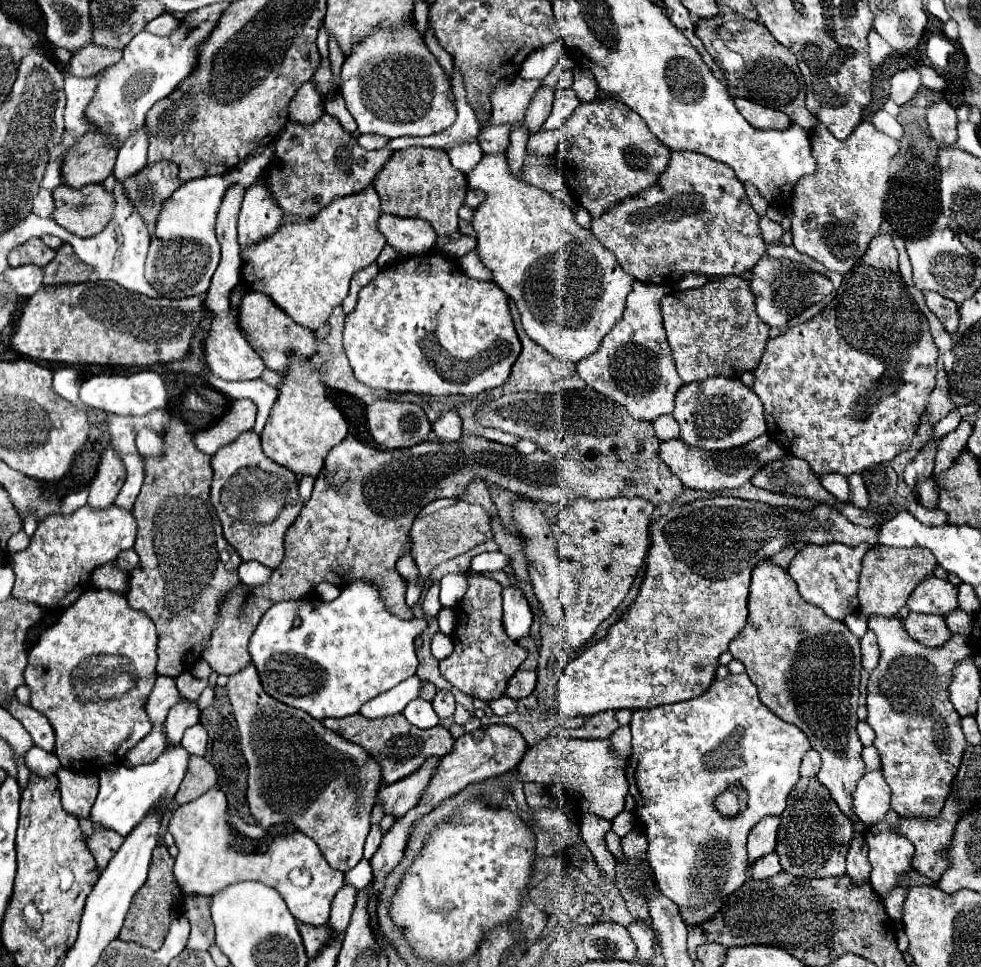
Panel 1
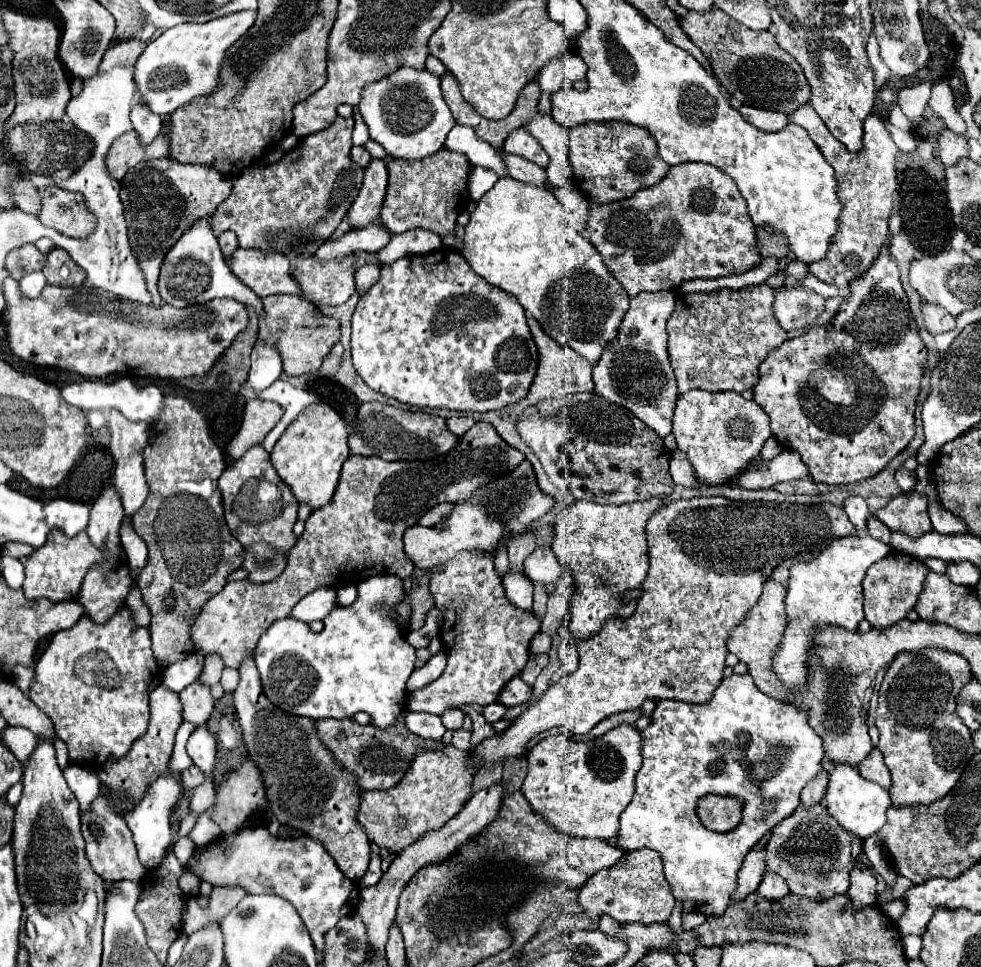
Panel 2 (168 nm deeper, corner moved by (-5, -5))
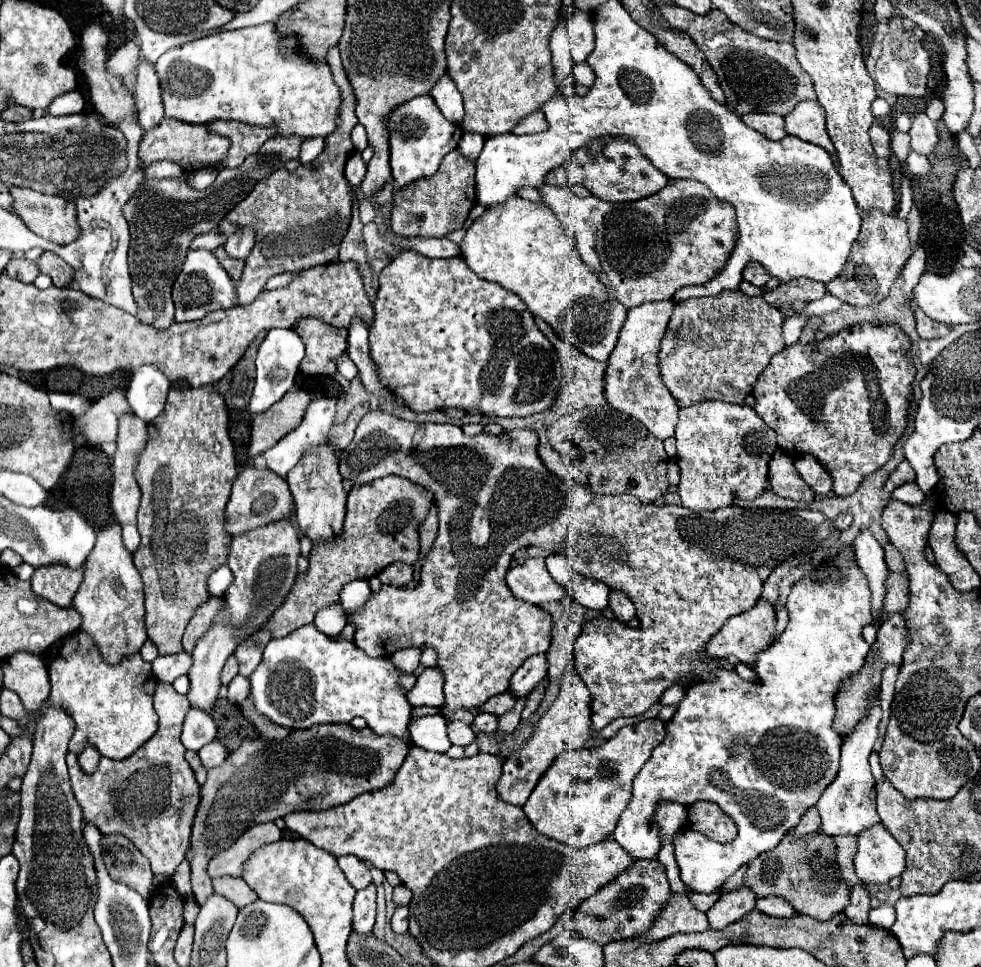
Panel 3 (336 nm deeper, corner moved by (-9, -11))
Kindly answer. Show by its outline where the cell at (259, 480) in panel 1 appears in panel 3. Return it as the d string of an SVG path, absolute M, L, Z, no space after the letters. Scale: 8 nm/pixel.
M252 464L244 466L234 484L232 484L232 494L226 506L226 530L236 536L250 532L258 526L266 526L270 522L280 522L288 520L294 514L294 504L292 504L292 494L282 476L276 476L270 468L254 468Z

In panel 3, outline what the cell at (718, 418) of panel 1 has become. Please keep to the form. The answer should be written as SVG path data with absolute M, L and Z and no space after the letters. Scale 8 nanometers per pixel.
M704 400L700 404L680 408L674 438L678 446L678 494L682 498L682 506L694 512L718 510L732 506L734 498L754 500L766 490L768 462L778 446L776 434L764 424L754 408L720 400Z

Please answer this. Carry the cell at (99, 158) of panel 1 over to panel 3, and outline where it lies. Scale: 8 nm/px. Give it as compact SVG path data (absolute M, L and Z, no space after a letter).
M162 118L160 126L156 126L154 130L148 130L142 136L140 146L138 146L138 160L140 160L142 170L146 168L146 164L160 162L160 160L172 160L172 162L180 164L184 170L194 172L200 168L218 166L218 162L226 154L226 150L228 150L228 138L208 132L204 126L188 124L188 122L174 120L174 118Z

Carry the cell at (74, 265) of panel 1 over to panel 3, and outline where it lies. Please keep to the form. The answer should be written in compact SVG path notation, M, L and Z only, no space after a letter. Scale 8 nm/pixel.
M44 252L38 258L38 266L40 266L40 272L48 274L56 286L70 286L74 280L72 266L68 266L60 256L52 252Z

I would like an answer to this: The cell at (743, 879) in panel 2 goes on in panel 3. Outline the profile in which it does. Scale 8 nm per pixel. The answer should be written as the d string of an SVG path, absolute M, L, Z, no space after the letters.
M740 886L732 892L726 892L718 898L718 902L706 912L710 928L720 930L754 910L756 894L748 886Z

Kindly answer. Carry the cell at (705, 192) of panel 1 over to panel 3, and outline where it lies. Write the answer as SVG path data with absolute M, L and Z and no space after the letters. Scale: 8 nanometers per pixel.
M672 180L672 184L666 184L658 194L628 204L610 204L598 200L596 196L578 198L570 192L570 188L550 184L540 184L538 192L544 204L558 214L562 224L576 232L574 240L582 260L598 272L598 278L608 288L610 296L620 300L626 308L654 300L670 300L674 292L684 286L706 284L720 274L720 268L724 268L728 256L732 254L736 236L740 236L740 232L736 232L736 210L732 210L730 204L716 200L716 196L712 196L712 192L696 180Z

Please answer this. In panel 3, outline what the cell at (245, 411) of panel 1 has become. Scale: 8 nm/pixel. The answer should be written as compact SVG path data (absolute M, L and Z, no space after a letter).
M290 390L284 400L272 404L268 412L260 412L252 420L252 436L248 446L248 456L254 458L268 448L272 448L280 438L284 438L292 428L296 428L304 416L310 402L310 394L304 390Z

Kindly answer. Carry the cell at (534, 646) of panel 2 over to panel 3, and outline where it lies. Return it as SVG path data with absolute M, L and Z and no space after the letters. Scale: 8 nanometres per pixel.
M534 654L534 656L526 658L524 664L512 676L510 690L518 698L524 698L524 696L528 696L528 692L532 692L532 688L536 688L536 684L540 684L540 680L546 678L546 674L548 674L546 654Z

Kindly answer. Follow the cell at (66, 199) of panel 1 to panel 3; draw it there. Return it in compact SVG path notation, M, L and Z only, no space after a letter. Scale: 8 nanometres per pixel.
M12 186L10 192L14 196L12 212L16 212L34 234L56 244L68 244L80 234L72 200L40 194L32 188Z

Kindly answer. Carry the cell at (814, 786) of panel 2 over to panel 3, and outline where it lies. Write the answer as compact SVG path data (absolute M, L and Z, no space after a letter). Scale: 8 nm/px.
M816 806L808 808L808 812L804 812L804 816L800 818L800 824L794 828L796 836L806 836L812 834L820 828L820 816L816 816Z

